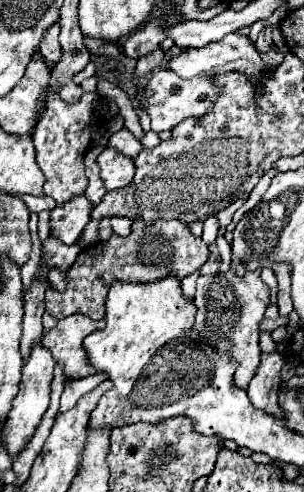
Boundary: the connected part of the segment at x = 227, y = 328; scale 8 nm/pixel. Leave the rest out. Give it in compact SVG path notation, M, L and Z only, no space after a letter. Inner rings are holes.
M262 268L246 270L244 276L238 276L236 270L226 270L216 276L200 276L194 304L198 308L194 328L218 350L230 352L230 358L238 362L234 382L238 388L246 388L254 370L260 362L260 346L258 346L258 324L264 316L266 306L270 304L270 288L260 280Z

